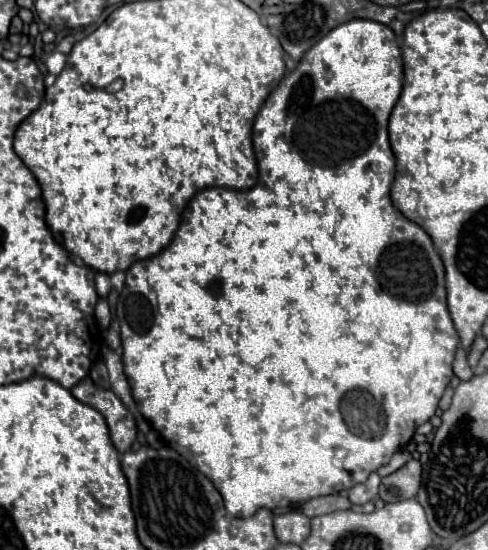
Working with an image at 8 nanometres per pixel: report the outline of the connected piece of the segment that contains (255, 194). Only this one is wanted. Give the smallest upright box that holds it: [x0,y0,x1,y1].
[116,20,458,518]

